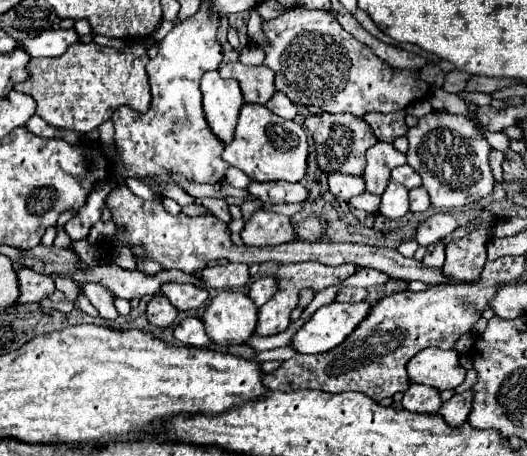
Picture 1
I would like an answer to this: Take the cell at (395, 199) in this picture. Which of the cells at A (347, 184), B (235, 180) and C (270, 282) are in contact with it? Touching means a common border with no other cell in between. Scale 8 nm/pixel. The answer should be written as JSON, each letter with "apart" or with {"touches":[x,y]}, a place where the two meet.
{"A":"apart","B":"apart","C":"apart"}

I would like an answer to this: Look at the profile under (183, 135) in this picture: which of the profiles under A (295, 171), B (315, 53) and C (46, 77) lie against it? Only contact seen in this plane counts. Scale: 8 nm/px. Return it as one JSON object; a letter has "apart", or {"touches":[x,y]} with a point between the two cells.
{"A":{"touches":[223,158]},"B":"apart","C":{"touches":[151,92]}}

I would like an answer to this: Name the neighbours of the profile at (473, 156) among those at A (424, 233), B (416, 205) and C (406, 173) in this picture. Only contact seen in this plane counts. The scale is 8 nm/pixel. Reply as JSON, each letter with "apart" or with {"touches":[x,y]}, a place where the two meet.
{"A":{"touches":[442,210]},"B":{"touches":[428,196]},"C":{"touches":[415,171]}}

